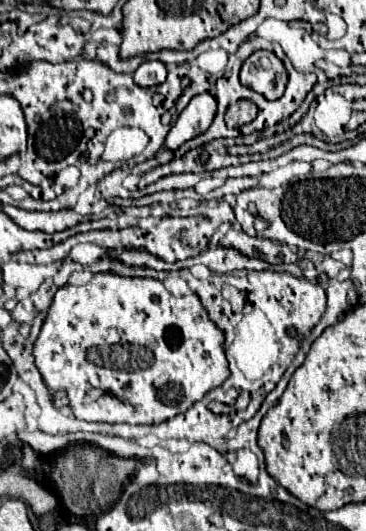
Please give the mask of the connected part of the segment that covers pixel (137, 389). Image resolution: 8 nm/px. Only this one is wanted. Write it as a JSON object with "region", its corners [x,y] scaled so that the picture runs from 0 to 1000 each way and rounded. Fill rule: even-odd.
{"region":[[[292,512],[260,516],[232,539],[183,535],[156,546],[112,629],[96,640],[90,670],[123,723],[189,750],[210,787],[232,795],[440,798],[478,780],[505,776],[577,731],[615,719],[626,693],[609,663],[609,640],[609,625],[571,603],[533,554],[484,561],[462,554],[434,527],[331,524]]]}

